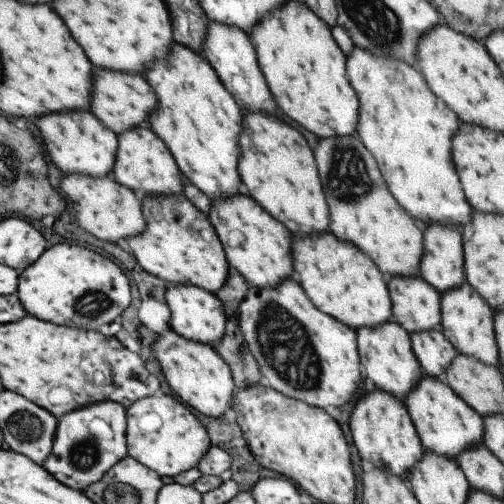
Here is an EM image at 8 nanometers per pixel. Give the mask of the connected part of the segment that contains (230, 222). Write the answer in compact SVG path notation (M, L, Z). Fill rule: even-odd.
M248 194L214 199L208 212L209 221L221 240L230 269L237 271L250 287L278 288L284 280L295 278L292 263L291 233Z

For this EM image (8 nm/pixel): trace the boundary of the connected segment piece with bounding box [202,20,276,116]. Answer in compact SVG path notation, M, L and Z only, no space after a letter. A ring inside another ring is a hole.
M209 21L205 34L205 42L202 48L202 55L214 67L216 74L222 84L232 94L234 101L247 112L264 112L264 116L276 116L276 106L272 100L272 94L266 86L266 80L261 72L256 52L254 52L248 33L240 28L230 28L227 24Z

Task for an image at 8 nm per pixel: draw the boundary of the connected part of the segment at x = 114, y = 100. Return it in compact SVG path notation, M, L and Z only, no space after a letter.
M93 66L92 80L89 110L106 128L119 135L142 124L148 125L149 114L157 107L157 96L143 73L125 73Z

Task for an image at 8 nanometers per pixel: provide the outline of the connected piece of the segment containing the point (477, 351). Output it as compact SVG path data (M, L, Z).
M467 281L458 288L452 288L450 292L441 294L441 314L440 328L446 340L456 348L457 353L470 356L488 366L499 365L500 352L493 328L494 312Z

